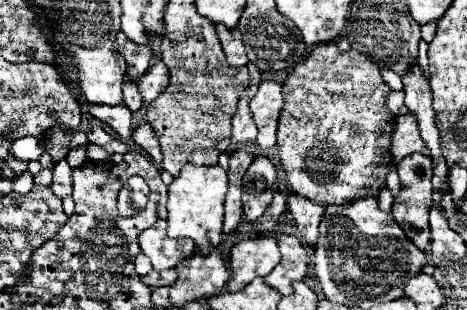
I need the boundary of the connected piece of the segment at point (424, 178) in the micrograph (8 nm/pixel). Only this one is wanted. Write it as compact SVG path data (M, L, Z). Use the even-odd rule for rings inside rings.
M411 154L407 158L403 158L399 164L397 164L397 174L401 178L401 192L399 196L393 200L393 218L395 222L401 226L401 230L405 230L407 238L419 246L421 250L427 248L429 244L429 210L433 206L433 184L431 184L431 178L433 178L433 164L431 164L431 158L423 156L423 154Z

